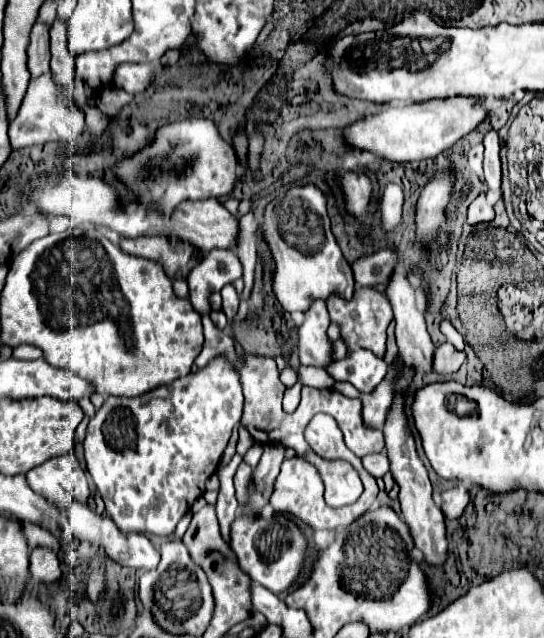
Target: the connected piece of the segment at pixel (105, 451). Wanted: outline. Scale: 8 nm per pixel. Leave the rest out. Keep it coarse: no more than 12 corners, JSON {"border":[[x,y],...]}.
{"border":[[237,366],[87,426],[87,470],[125,532],[171,536],[243,410]]}

